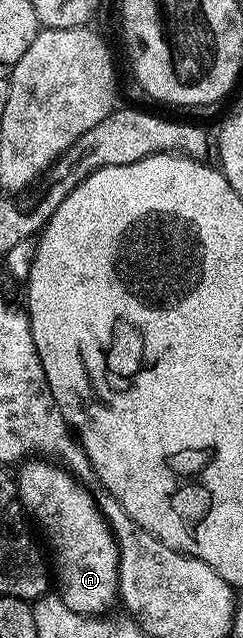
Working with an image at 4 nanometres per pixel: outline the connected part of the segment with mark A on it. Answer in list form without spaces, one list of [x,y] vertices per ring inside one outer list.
[[[48,461],[31,463],[34,464],[18,475],[18,497],[24,505],[25,512],[34,520],[35,526],[40,526],[48,534],[47,546],[50,551],[52,546],[51,554],[54,556],[54,575],[55,578],[56,575],[60,578],[59,594],[67,607],[84,613],[99,612],[96,610],[117,600],[120,585],[120,559],[110,529],[99,513],[95,498],[91,494],[87,495],[75,476],[69,475]]]

